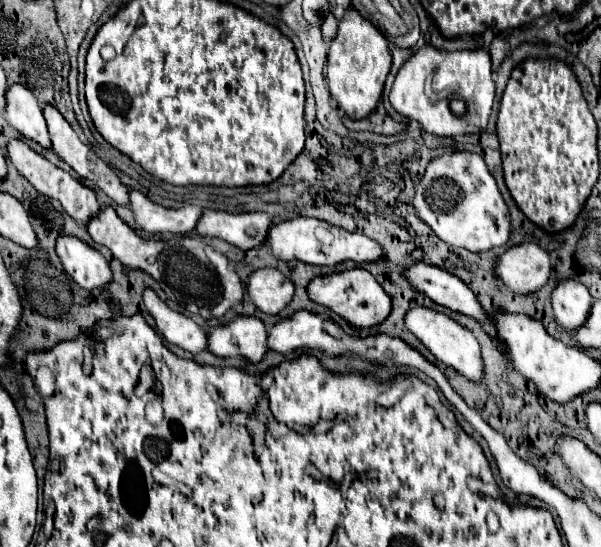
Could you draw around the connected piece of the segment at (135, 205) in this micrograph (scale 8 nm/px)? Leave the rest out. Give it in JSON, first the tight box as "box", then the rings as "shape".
{"box":[128,190,202,234],"shape":[[[130,190],[128,196],[130,196],[128,208],[132,210],[136,224],[150,234],[194,232],[196,220],[200,218],[200,212],[202,212],[198,206],[184,206],[184,208],[178,208],[178,210],[164,208],[164,206],[148,200],[138,190]]]}

